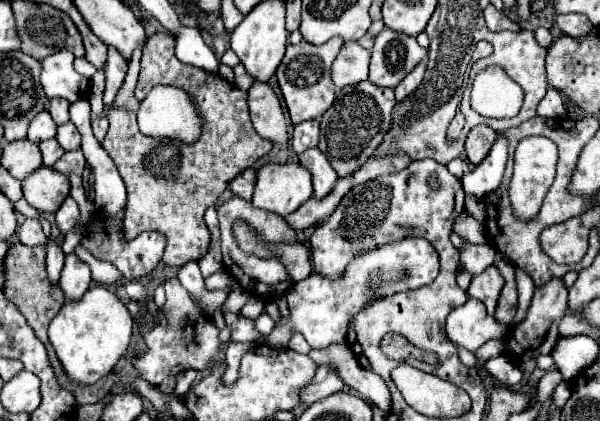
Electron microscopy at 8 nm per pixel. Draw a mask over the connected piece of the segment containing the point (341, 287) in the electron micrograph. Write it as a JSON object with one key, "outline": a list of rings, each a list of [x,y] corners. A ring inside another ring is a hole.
{"outline":[[[408,236],[404,240],[394,240],[374,250],[356,254],[350,260],[350,264],[344,268],[340,278],[328,278],[318,272],[312,272],[308,280],[296,282],[286,292],[290,318],[288,320],[284,318],[282,324],[274,328],[268,346],[286,348],[292,330],[302,332],[314,350],[328,348],[332,344],[346,344],[350,320],[362,308],[366,308],[366,304],[370,304],[372,300],[380,300],[384,296],[392,296],[396,292],[406,292],[426,286],[438,276],[438,270],[440,270],[440,260],[432,244],[424,238]],[[274,342],[284,342],[284,344],[274,344]]]}

